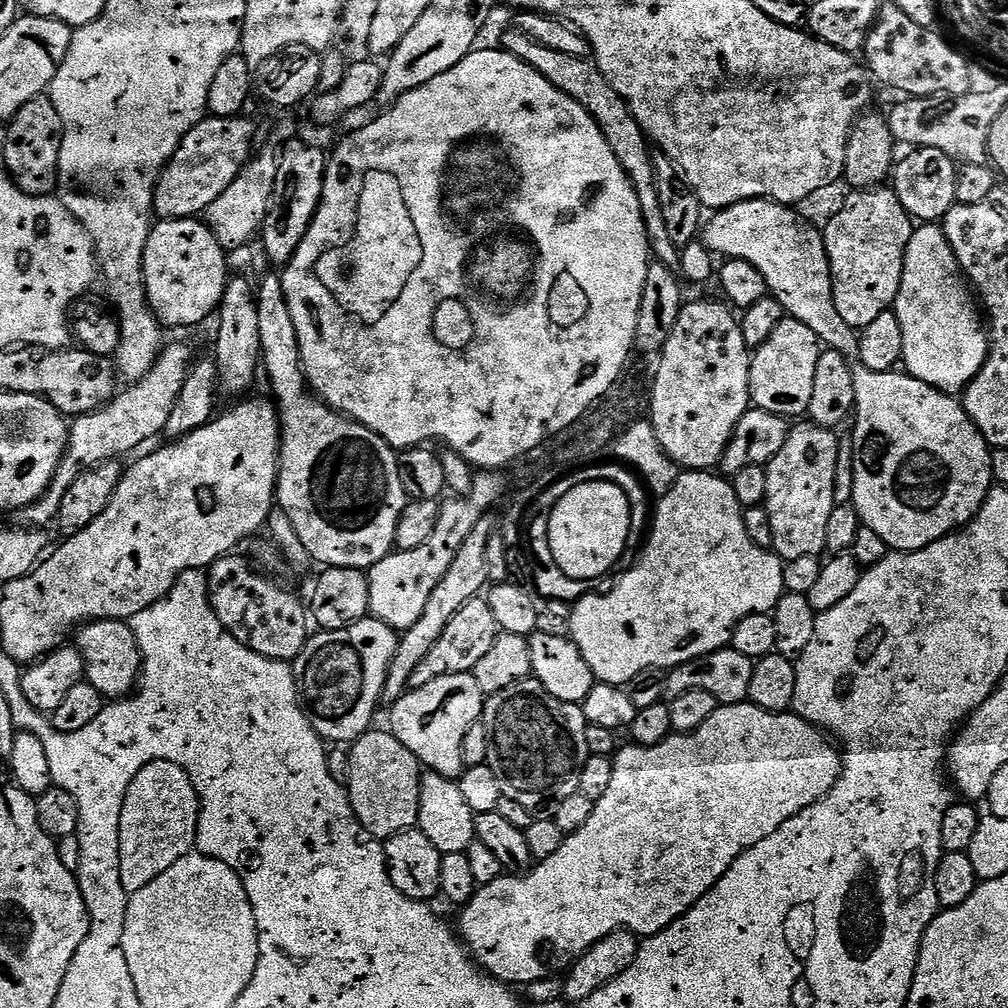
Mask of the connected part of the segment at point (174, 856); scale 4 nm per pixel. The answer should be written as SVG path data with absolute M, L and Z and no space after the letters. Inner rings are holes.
M167 755L149 758L146 766L142 766L126 785L126 798L119 807L119 812L122 815L116 817L118 883L124 884L126 888L130 888L130 892L136 894L136 888L147 886L149 880L163 877L166 870L174 870L174 862L180 862L186 856L186 846L190 844L190 838L194 834L199 835L195 820L201 812L197 784L188 770ZM151 788L161 788L164 791L164 796L156 796L148 804L148 812L152 816L136 812L136 800L142 799L144 792ZM171 840L176 840L175 844L168 844ZM156 844L164 845L159 848ZM159 852L164 855L164 860L156 856Z

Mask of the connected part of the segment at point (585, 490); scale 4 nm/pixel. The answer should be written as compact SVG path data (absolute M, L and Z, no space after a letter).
M590 481L584 485L576 485L558 501L550 514L550 550L554 554L554 562L566 574L575 580L593 582L604 576L620 560L624 551L629 551L628 535L631 530L631 504L626 493L610 481Z

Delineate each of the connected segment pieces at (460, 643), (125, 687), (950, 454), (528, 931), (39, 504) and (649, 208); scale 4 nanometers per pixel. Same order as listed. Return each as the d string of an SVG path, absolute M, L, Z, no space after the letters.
M483 595L475 596L450 622L446 622L446 630L442 630L442 636L438 642L434 642L434 647L430 649L430 654L418 662L418 667L414 674L410 674L409 689L426 686L426 682L434 682L434 678L442 678L450 674L459 672L471 672L474 666L478 666L478 661L490 650L490 646L496 641L498 629L494 610L490 610L487 599Z
M93 620L91 624L83 625L75 636L75 647L84 656L86 683L94 686L94 690L98 690L105 701L125 699L137 687L142 663L131 623L123 620Z
M856 362L851 365L854 378L854 394L856 406L854 409L854 421L850 443L853 454L853 496L851 505L860 515L860 523L863 527L874 530L882 542L886 542L889 549L897 552L917 552L934 542L941 540L943 536L949 536L958 528L963 528L978 514L978 510L984 504L985 498L994 487L992 471L990 470L990 446L984 441L984 436L974 426L974 422L966 414L963 403L955 395L939 392L937 388L931 388L926 382L908 375L904 370L890 372L875 372L866 365Z
M751 702L717 707L716 712L710 714L710 718L702 722L702 726L698 726L698 730L687 734L673 734L658 746L627 747L621 747L615 753L612 762L614 778L610 778L606 794L602 794L602 798L594 801L590 819L586 826L582 826L582 830L565 835L562 846L558 846L555 854L539 861L527 872L505 874L494 882L477 887L474 898L470 898L470 902L459 909L459 939L473 961L495 980L509 986L527 986L539 980L559 977L567 973L582 953L590 950L590 946L594 946L594 942L606 938L606 934L627 929L635 932L637 937L647 938L658 934L663 928L669 928L679 916L685 916L724 877L726 870L730 870L730 866L743 852L758 846L758 842L762 842L762 838L770 838L770 834L774 834L774 830L778 830L782 822L794 818L794 814L806 810L806 806L814 806L814 802L821 800L835 786L842 771L841 753L837 745L821 729L815 728L813 724L791 711L767 712Z
M172 344L163 349L152 363L152 369L141 380L129 383L128 389L112 397L103 408L85 416L77 416L71 421L68 429L68 445L64 457L60 459L58 470L45 490L43 496L35 504L23 509L23 523L29 528L47 529L58 514L58 506L62 506L62 498L66 498L66 490L74 486L76 479L91 468L100 464L119 461L119 456L132 452L163 433L166 422L170 422L170 410L174 410L174 402L178 402L178 394L192 370L194 355L184 344Z
M511 30L504 36L503 51L510 53L514 58L526 62L530 70L538 70L550 86L562 90L578 106L582 106L594 118L594 122L602 130L602 138L614 150L614 158L622 166L626 178L632 184L633 190L638 198L638 206L642 210L642 222L646 226L648 235L648 251L654 257L655 263L676 270L680 267L680 254L674 242L670 242L670 234L666 231L666 225L662 219L662 206L658 206L658 190L656 189L656 165L653 153L648 153L650 141L645 136L642 126L634 118L630 106L626 106L624 99L602 78L602 74L597 70L595 63L588 58L573 58L571 54L561 54L559 50L550 50L542 46L542 42L534 42L524 32Z

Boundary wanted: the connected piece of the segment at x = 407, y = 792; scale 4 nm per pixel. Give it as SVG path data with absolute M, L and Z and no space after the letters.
M369 730L357 738L348 752L348 801L356 815L356 821L370 835L383 842L388 837L419 825L420 778L422 765L419 758L391 731Z

